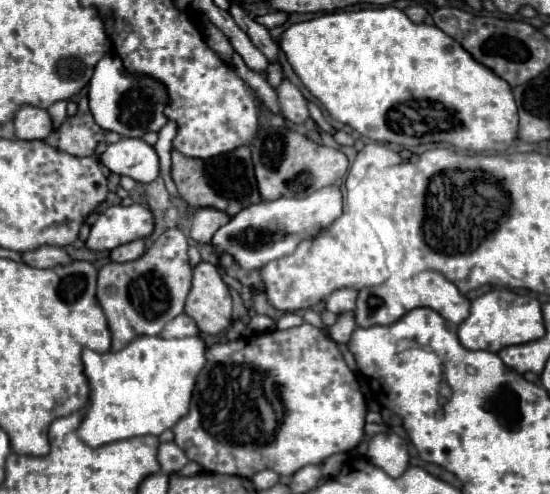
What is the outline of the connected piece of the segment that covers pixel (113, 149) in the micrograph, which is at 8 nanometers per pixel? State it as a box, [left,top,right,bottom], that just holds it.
[97,138,159,182]

